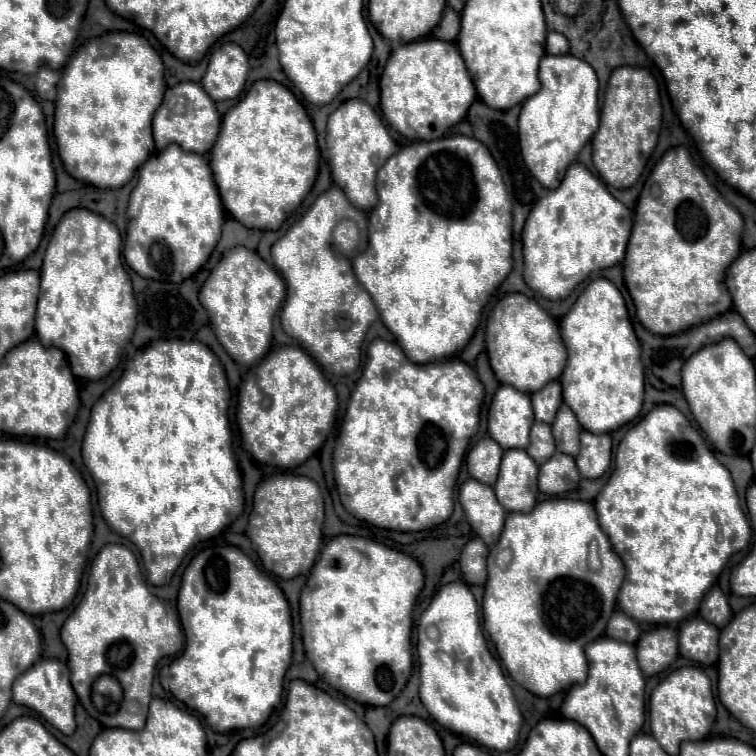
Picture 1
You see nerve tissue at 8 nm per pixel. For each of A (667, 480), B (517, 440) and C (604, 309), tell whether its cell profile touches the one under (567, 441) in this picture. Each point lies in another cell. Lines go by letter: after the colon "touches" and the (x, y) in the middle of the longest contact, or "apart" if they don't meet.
A: apart
B: apart
C: touches (573, 413)

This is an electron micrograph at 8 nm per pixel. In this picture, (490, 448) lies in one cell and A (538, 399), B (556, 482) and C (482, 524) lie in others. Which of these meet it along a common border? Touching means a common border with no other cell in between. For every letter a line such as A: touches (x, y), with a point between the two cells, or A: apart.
A: apart
B: apart
C: touches (481, 481)

